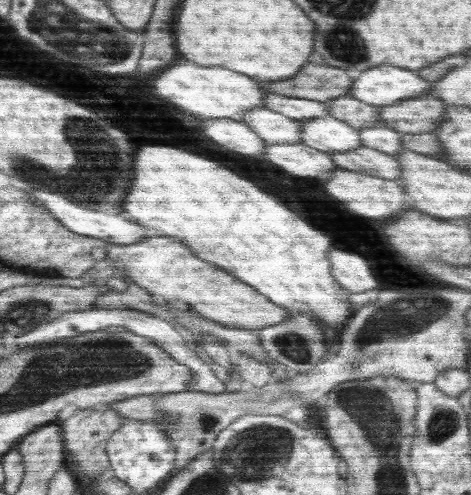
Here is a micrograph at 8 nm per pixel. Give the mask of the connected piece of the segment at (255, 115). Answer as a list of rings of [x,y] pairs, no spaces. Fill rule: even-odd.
[[[256,107],[241,116],[241,121],[255,130],[268,143],[301,143],[301,126],[298,120],[288,118],[266,107]]]

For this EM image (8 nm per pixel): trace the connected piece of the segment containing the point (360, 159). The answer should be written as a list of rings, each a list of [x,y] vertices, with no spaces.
[[[364,145],[347,151],[330,151],[330,158],[338,168],[368,173],[383,179],[398,179],[401,168],[394,155]]]

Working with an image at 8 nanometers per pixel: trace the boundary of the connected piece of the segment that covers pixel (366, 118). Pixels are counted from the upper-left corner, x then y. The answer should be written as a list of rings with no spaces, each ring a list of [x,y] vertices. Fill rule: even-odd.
[[[350,95],[327,100],[325,104],[332,118],[337,118],[352,128],[383,124],[379,119],[380,106],[366,104]]]

